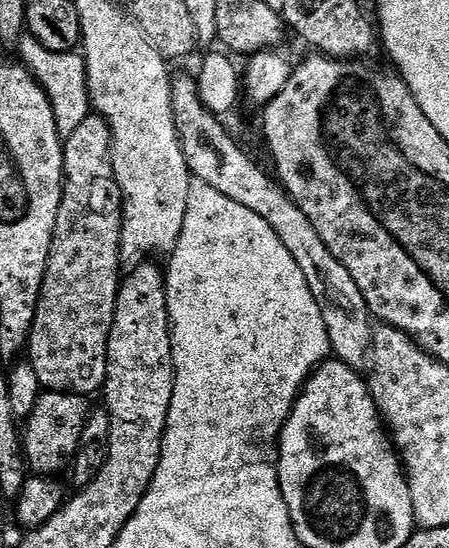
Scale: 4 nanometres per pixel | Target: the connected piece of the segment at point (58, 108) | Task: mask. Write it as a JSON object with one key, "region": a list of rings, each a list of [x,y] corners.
{"region":[[[28,31],[19,37],[17,42],[18,56],[28,67],[35,80],[46,93],[53,107],[53,115],[57,121],[58,133],[62,138],[77,131],[84,119],[91,115],[90,97],[87,87],[87,69],[82,54],[78,52],[55,52],[43,47],[36,37]]]}

